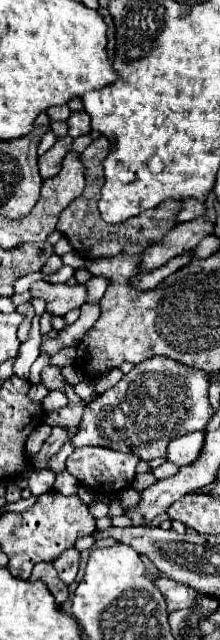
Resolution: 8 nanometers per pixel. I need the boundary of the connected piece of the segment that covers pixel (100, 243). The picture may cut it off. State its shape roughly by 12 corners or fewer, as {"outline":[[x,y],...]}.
{"outline":[[110,140],[84,152],[86,188],[60,214],[58,230],[84,258],[136,254],[178,222],[166,200],[122,224],[98,212]]}

